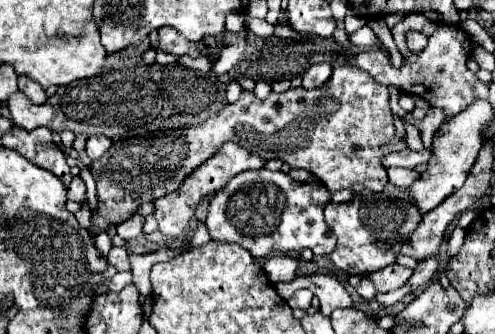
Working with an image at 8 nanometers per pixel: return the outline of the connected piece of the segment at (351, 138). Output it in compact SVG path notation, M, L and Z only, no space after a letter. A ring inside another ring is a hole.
M339 66L319 88L289 88L283 94L271 92L265 100L257 100L253 92L243 90L237 102L227 104L201 126L115 142L91 168L97 182L97 208L93 210L89 232L97 236L109 226L131 218L143 202L175 192L189 172L209 160L229 140L251 148L251 152L261 152L267 160L279 158L291 168L311 172L329 192L347 188L355 194L365 188L381 192L387 186L387 172L381 166L383 156L405 148L405 142L395 140L387 92L383 84L373 82L365 72L353 66Z

